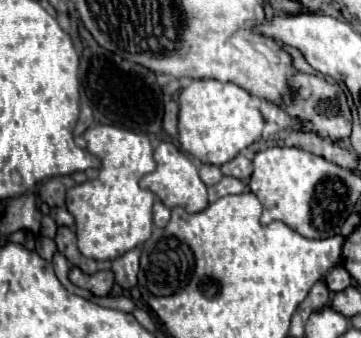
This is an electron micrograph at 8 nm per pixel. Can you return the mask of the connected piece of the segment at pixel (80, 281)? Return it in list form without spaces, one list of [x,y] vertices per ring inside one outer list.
[[[72,266],[70,268],[70,280],[80,286],[80,288],[86,288],[90,290],[92,294],[96,296],[108,296],[110,290],[112,290],[112,284],[114,284],[114,274],[112,270],[100,270],[96,274],[84,274],[80,268]]]

